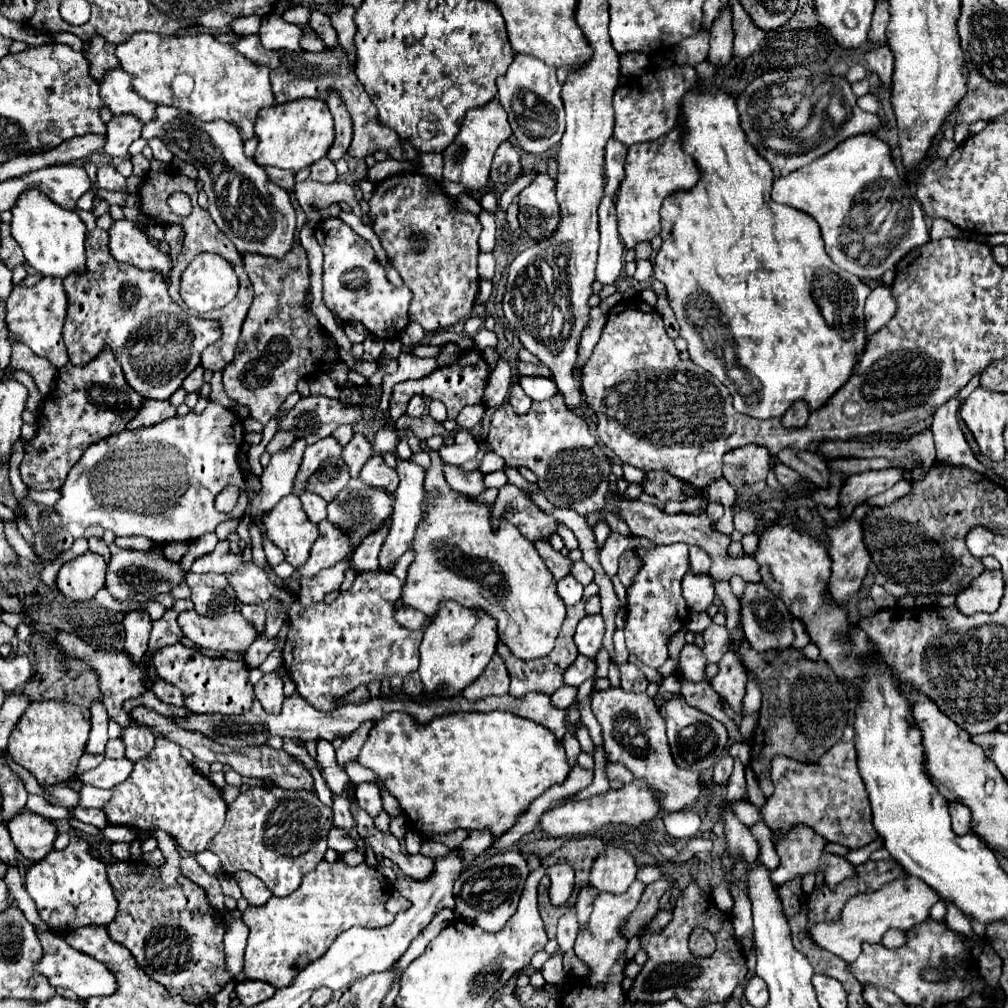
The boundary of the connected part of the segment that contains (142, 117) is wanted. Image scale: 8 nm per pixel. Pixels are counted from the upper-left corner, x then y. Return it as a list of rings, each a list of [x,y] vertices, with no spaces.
[[[117,68],[105,74],[105,78],[99,84],[101,100],[113,112],[113,116],[135,116],[143,124],[155,118],[157,104],[151,104],[133,90],[131,74]]]

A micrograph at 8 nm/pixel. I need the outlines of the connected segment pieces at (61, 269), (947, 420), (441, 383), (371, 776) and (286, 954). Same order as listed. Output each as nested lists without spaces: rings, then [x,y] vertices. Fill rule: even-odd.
[[[23,192],[11,208],[11,234],[23,248],[25,260],[43,276],[69,276],[71,272],[83,272],[85,268],[85,224],[77,212],[67,212],[51,202],[43,192]]]
[[[959,396],[955,400],[949,400],[935,412],[931,430],[935,436],[935,448],[937,448],[937,462],[949,464],[949,466],[965,466],[969,470],[975,470],[979,474],[985,474],[985,466],[973,456],[969,444],[965,442],[965,436],[959,428],[957,412],[959,412]]]
[[[469,348],[469,350],[461,350],[461,354],[457,356],[459,362],[451,362],[445,366],[439,366],[437,370],[433,370],[429,376],[419,378],[419,380],[407,380],[401,384],[395,384],[393,388],[393,398],[391,398],[391,406],[389,406],[389,414],[393,420],[401,418],[407,410],[409,400],[419,394],[419,396],[427,396],[433,400],[441,400],[447,406],[447,414],[449,418],[457,418],[457,414],[461,412],[461,408],[469,406],[469,404],[479,404],[483,398],[483,390],[485,384],[489,380],[489,366],[483,358],[483,354],[477,348]]]
[[[359,762],[347,764],[347,766],[345,766],[345,772],[347,772],[347,776],[349,776],[355,784],[359,784],[359,782],[373,782],[373,784],[377,784],[381,790],[385,790],[383,780],[381,780],[375,772],[371,772],[371,770],[367,770],[365,766],[361,766]]]
[[[343,860],[333,864],[321,862],[317,870],[303,876],[303,884],[287,898],[271,898],[265,906],[247,908],[243,922],[249,926],[243,974],[249,980],[263,980],[275,988],[285,988],[299,968],[305,968],[335,942],[335,938],[351,926],[383,928],[393,922],[385,910],[385,902],[393,888],[389,880],[365,862],[351,868]]]

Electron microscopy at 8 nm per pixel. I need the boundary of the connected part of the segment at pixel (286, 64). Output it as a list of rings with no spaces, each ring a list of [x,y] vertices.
[[[243,36],[237,44],[233,44],[237,52],[247,56],[251,62],[259,66],[267,66],[271,70],[271,86],[275,92],[277,104],[285,104],[291,100],[299,98],[317,98],[317,100],[327,100],[329,90],[335,90],[347,112],[351,114],[353,120],[353,140],[347,150],[349,156],[353,158],[365,158],[375,154],[377,150],[389,152],[393,160],[417,160],[421,154],[419,150],[407,140],[407,148],[397,136],[397,132],[391,132],[391,128],[383,128],[377,120],[375,106],[371,104],[369,94],[365,88],[359,84],[355,76],[355,66],[351,66],[347,58],[347,50],[341,48],[339,44],[335,48],[325,48],[323,52],[307,52],[307,50],[297,50],[297,52],[267,52],[265,48],[259,48],[259,38],[257,36]]]

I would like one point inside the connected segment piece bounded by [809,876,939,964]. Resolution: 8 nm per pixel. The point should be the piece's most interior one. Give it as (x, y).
(902, 904)

